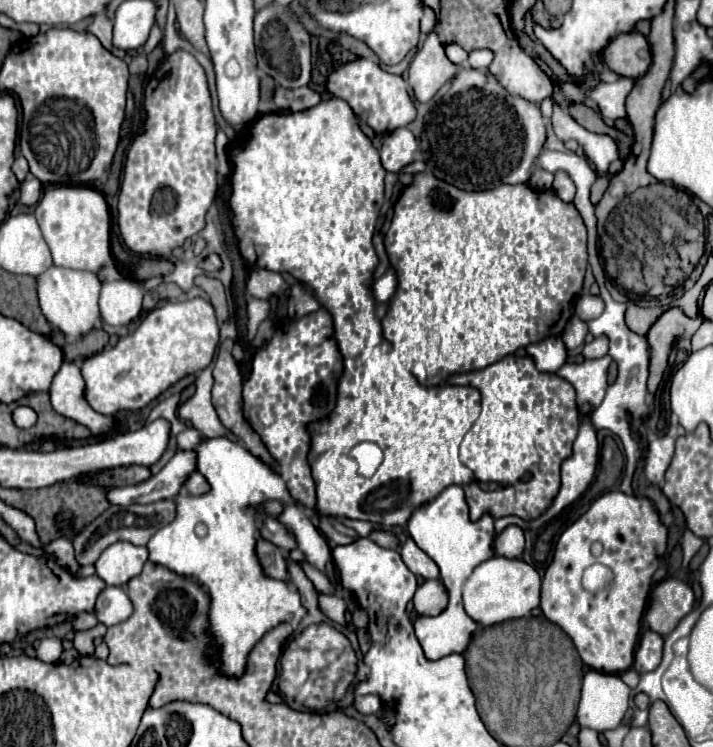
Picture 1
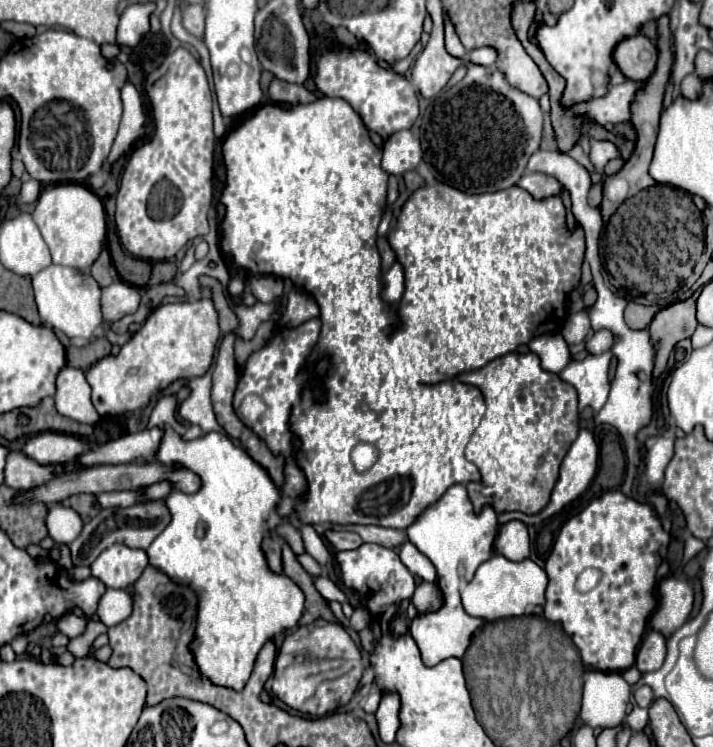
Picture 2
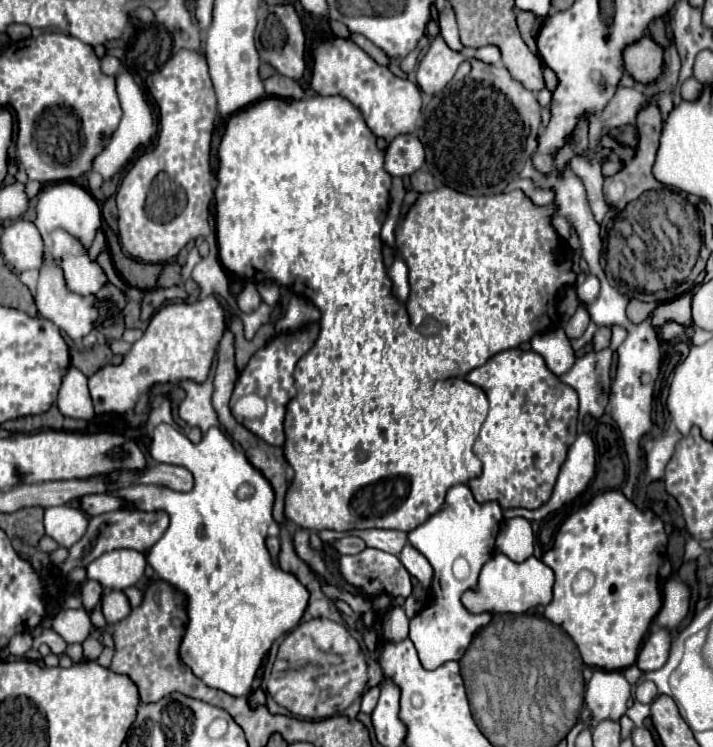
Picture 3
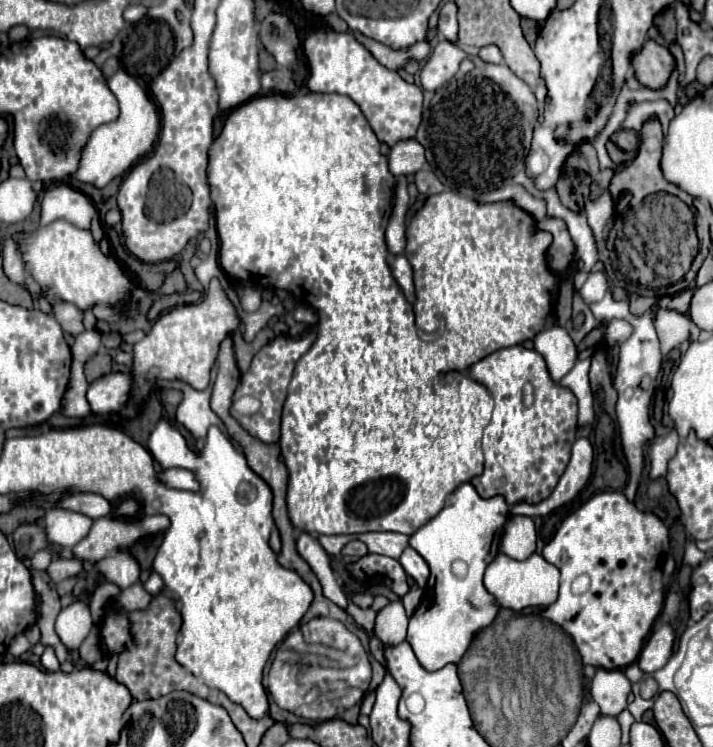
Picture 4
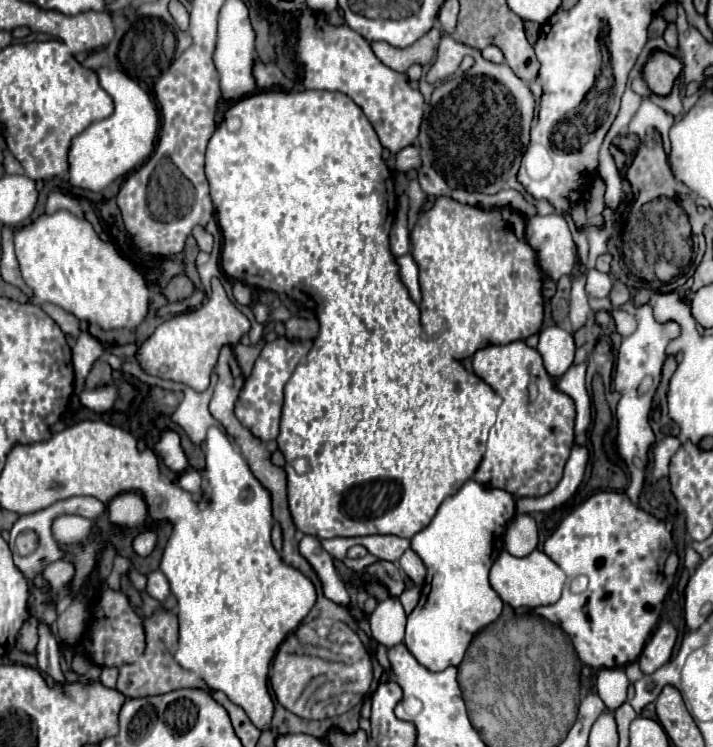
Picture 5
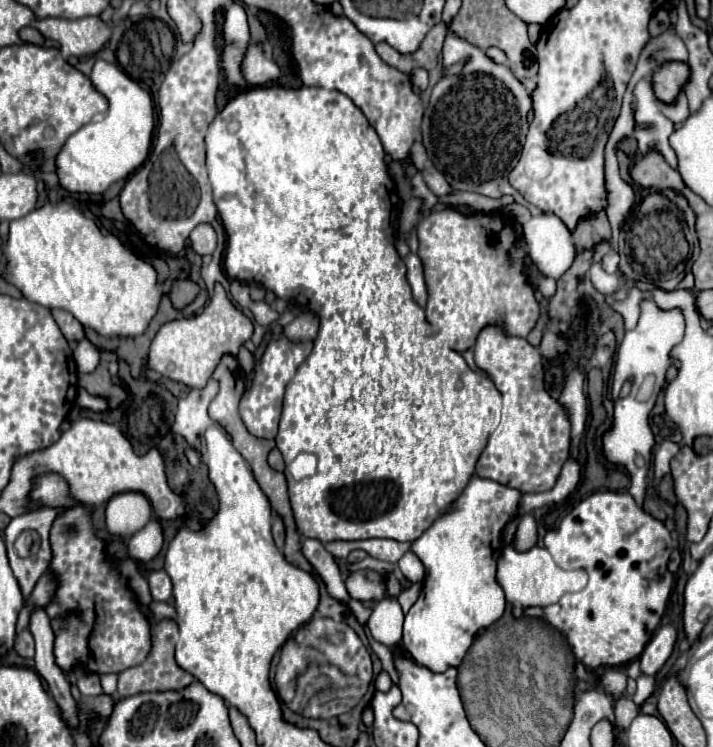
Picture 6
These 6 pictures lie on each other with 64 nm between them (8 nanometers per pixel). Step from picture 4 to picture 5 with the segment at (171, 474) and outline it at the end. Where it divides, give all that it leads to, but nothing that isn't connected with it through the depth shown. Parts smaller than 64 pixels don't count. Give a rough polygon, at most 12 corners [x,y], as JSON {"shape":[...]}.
{"shape":[[196,470],[184,472],[178,486],[188,492],[200,492],[202,476]]}

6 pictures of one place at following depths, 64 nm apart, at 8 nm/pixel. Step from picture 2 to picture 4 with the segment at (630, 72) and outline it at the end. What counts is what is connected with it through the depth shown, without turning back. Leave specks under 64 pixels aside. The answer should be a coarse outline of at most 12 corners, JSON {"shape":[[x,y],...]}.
{"shape":[[646,40],[632,58],[640,84],[660,90],[676,60],[666,46]]}

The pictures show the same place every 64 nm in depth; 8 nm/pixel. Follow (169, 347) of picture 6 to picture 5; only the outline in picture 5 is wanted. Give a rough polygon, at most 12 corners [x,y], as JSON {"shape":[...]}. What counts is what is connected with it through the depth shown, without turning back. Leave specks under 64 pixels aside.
{"shape":[[214,278],[200,308],[138,348],[146,372],[202,392],[250,320]]}

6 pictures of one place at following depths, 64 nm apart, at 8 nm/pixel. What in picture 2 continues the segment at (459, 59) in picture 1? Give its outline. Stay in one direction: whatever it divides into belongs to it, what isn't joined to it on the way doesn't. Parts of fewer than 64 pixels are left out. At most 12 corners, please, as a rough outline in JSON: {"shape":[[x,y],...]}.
{"shape":[[444,14],[446,50],[456,58],[466,58],[454,24]]}

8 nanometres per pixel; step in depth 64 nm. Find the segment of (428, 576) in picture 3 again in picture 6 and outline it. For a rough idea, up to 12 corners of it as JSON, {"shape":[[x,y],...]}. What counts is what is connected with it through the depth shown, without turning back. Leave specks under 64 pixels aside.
{"shape":[[406,552],[398,568],[410,582],[422,582],[422,562]]}

